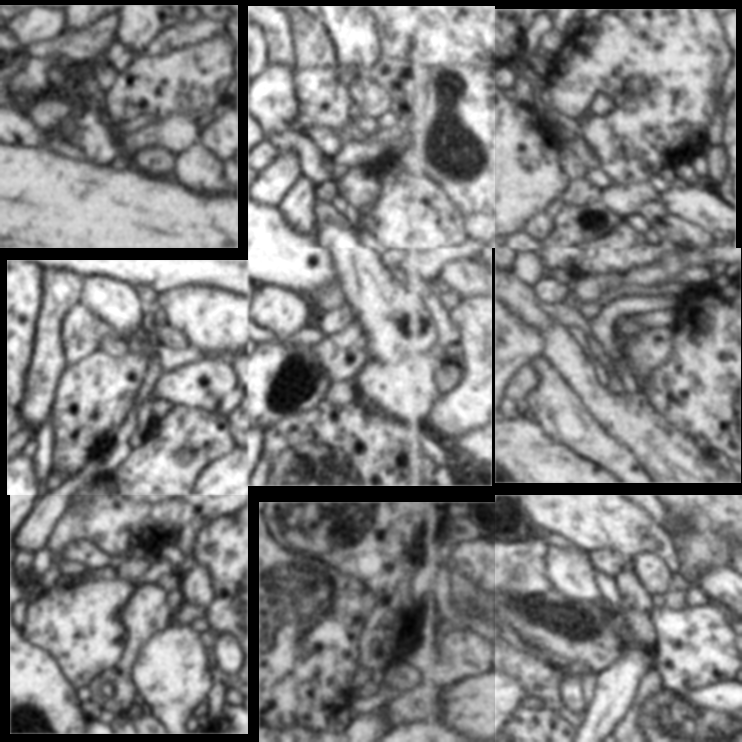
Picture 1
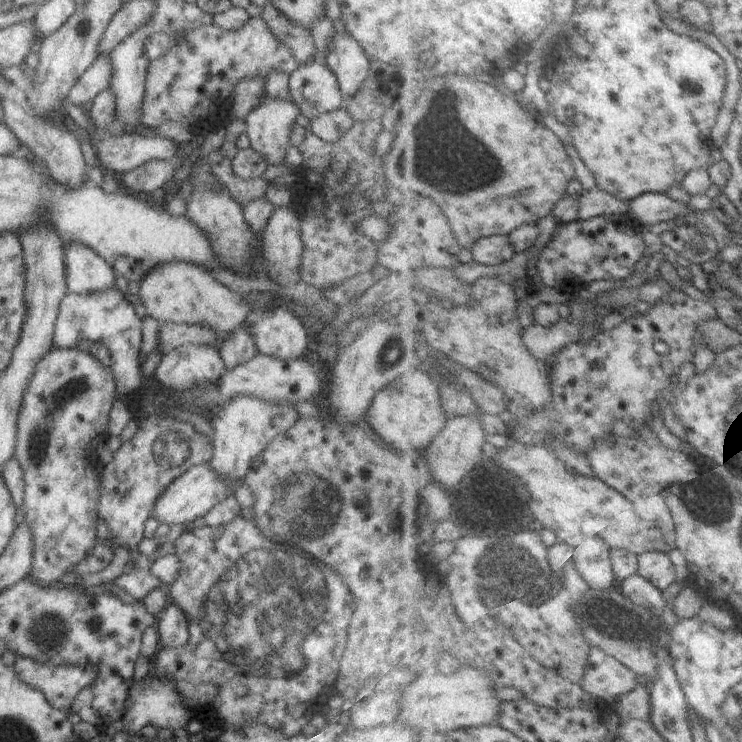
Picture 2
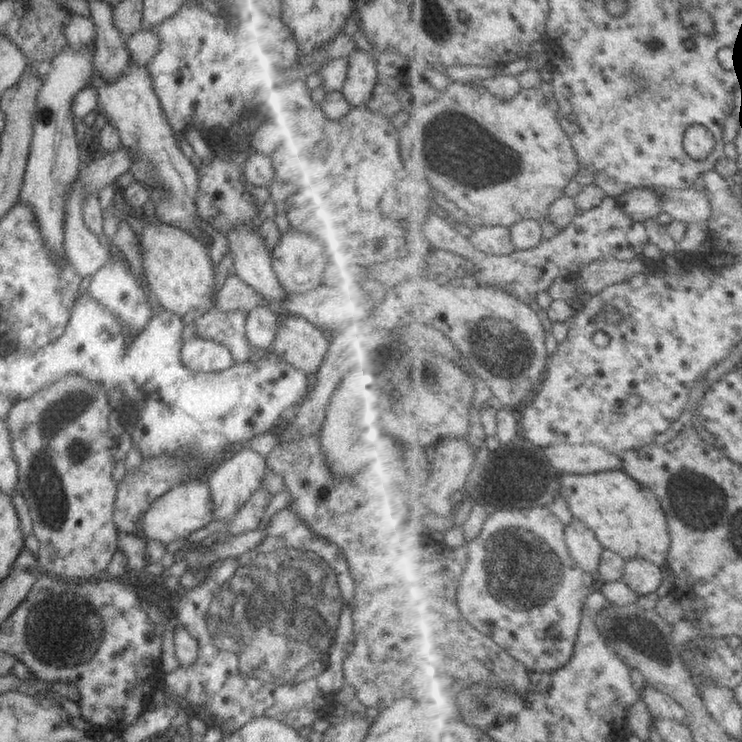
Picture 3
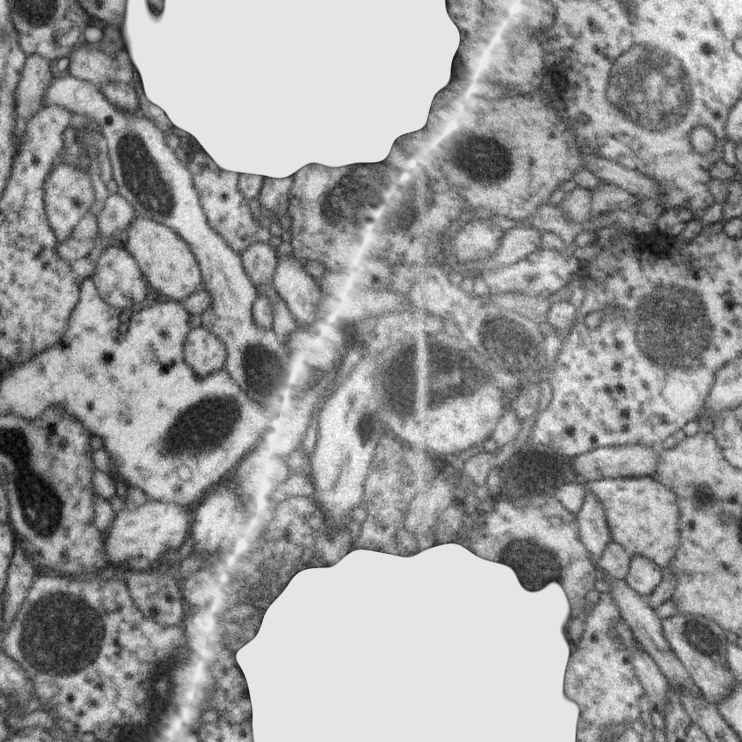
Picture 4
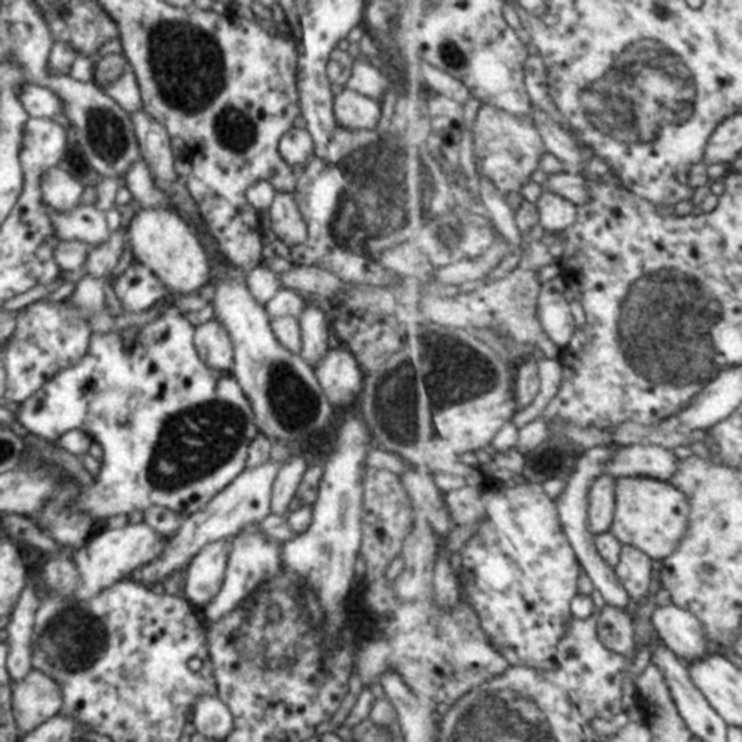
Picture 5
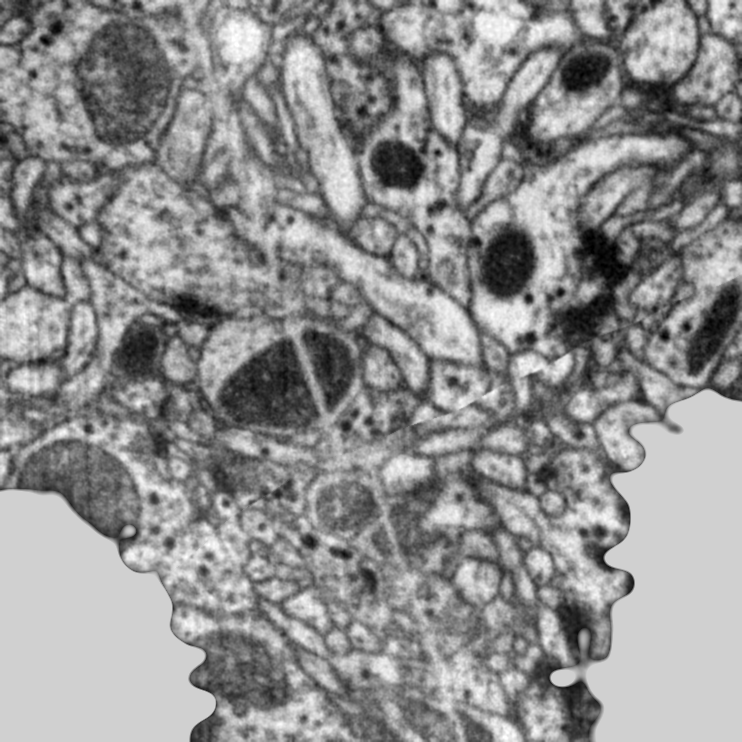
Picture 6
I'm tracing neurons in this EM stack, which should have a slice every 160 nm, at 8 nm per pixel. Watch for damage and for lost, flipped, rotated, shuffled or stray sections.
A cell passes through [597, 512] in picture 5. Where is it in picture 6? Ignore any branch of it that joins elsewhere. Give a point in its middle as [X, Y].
[81, 335]

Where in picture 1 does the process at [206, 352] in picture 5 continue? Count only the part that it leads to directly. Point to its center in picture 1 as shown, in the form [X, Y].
[211, 384]

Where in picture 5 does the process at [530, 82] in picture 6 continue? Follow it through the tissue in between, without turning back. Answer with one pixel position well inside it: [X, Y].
[245, 500]

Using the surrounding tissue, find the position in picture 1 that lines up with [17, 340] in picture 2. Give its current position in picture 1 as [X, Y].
[34, 345]

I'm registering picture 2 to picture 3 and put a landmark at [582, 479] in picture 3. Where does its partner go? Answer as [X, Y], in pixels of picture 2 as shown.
[573, 492]

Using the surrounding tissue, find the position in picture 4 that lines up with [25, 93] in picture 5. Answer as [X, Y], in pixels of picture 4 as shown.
[17, 90]

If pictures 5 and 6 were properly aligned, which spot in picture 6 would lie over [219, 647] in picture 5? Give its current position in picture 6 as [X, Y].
[422, 76]

